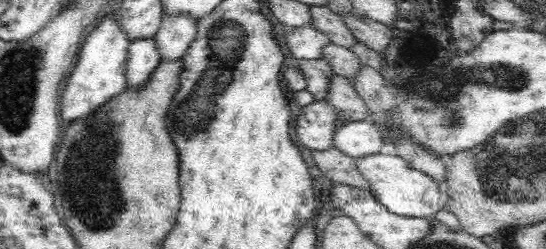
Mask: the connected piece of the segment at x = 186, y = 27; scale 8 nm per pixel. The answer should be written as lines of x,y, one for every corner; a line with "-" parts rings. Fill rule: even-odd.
164,18
153,38
160,62
178,62
184,58
196,34
196,22
187,18

